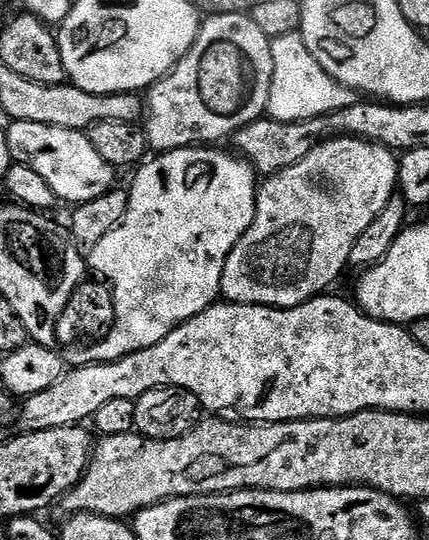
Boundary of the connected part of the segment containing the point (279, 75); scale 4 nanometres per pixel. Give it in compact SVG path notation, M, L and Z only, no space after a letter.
M302 34L286 35L271 40L271 52L273 53L273 81L269 85L269 101L267 102L267 115L282 123L304 123L310 119L316 119L322 115L332 115L334 111L349 109L349 105L360 102L358 91L341 85L321 65L317 65L317 57L309 53Z

